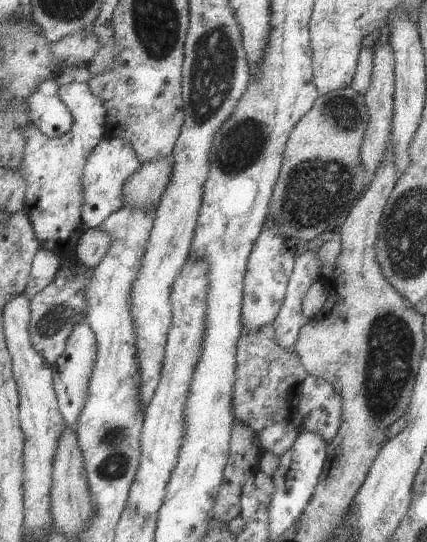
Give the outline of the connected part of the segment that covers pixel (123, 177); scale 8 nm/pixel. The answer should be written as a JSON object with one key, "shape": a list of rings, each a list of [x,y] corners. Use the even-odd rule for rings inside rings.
{"shape":[[[115,137],[105,140],[95,148],[84,170],[85,204],[82,219],[87,229],[99,228],[119,209],[125,207],[127,181],[142,167],[133,145],[125,139]]]}

